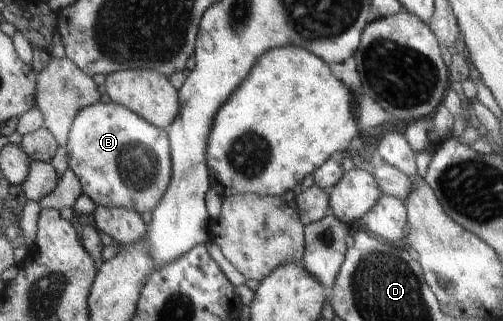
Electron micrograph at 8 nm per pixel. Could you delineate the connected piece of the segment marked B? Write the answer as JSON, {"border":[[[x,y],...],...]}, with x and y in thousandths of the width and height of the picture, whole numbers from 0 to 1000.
{"border":[[[193,321],[167,336],[151,368],[135,449],[139,523],[163,567],[165,598],[215,645],[258,645],[276,657],[304,660],[322,639],[346,564],[346,461],[332,402],[316,399],[254,330],[237,321]]]}

